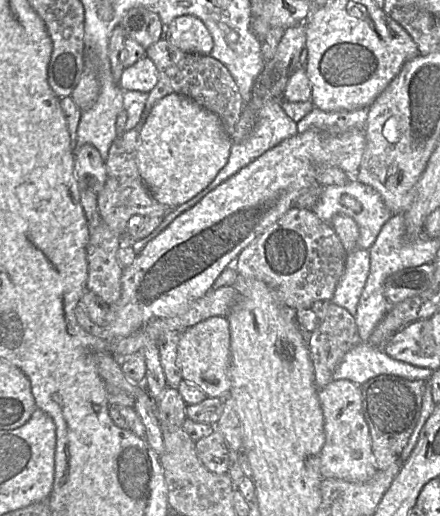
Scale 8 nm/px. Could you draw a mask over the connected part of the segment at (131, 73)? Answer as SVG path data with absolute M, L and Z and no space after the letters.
M144 56L130 67L124 68L119 85L124 91L149 93L158 82L158 72L152 60Z

